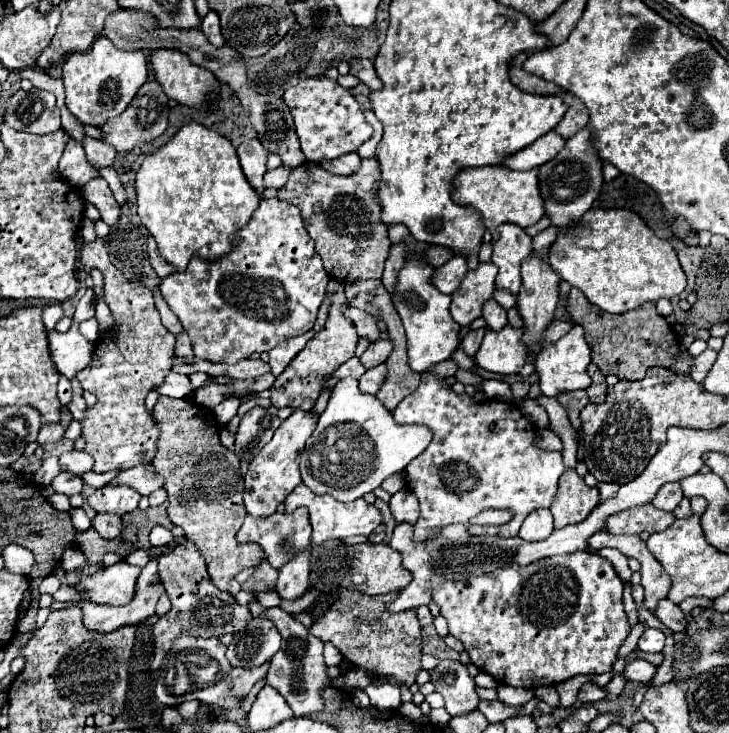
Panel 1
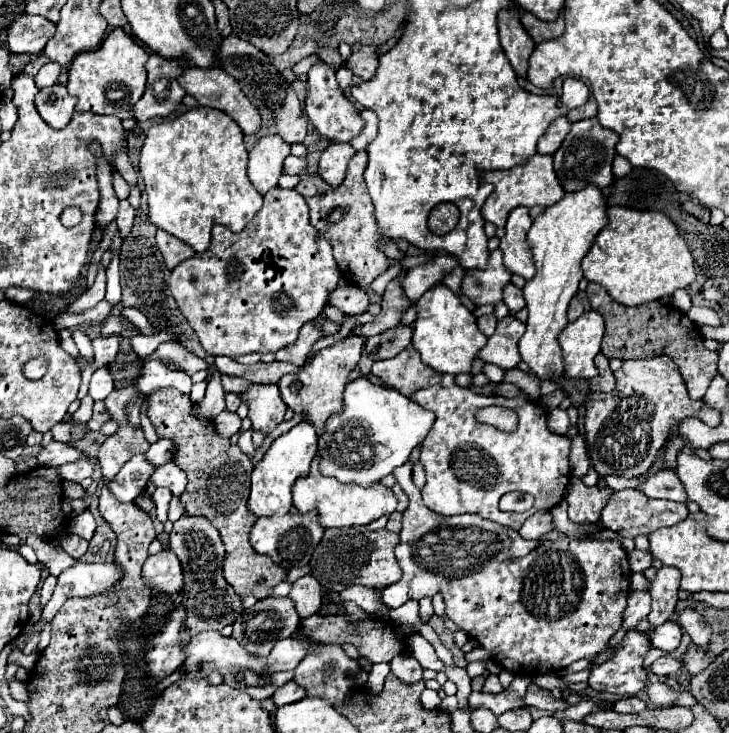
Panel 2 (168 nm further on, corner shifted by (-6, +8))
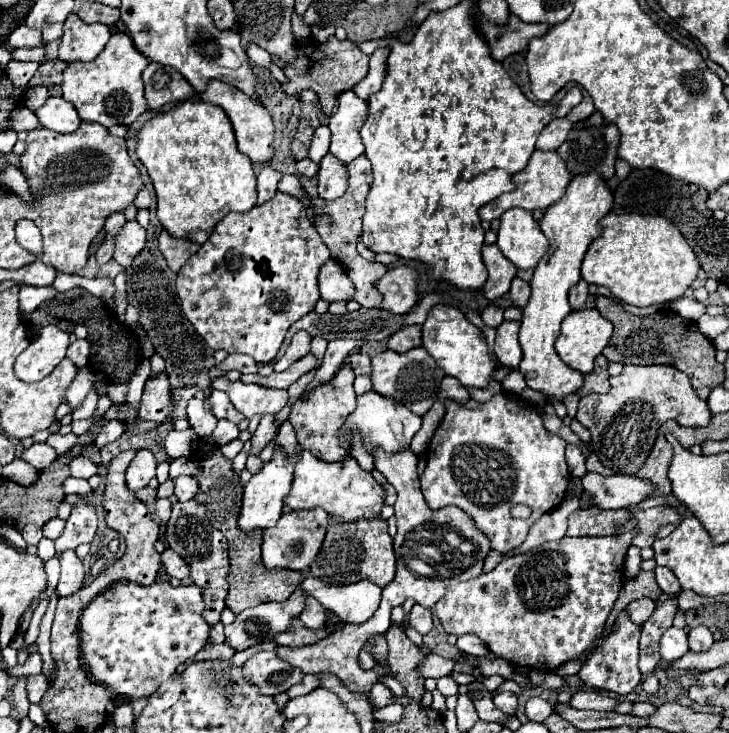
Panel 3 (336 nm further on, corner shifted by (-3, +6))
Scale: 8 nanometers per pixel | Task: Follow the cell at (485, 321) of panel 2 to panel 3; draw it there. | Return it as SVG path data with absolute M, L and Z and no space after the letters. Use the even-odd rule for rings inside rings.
M487 306L481 314L483 318L483 324L489 326L489 328L497 328L501 322L503 322L503 308L499 306Z

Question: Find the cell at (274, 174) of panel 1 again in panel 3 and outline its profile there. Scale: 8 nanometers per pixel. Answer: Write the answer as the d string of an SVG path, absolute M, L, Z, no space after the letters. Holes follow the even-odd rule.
M305 158L305 160L297 160L297 162L295 162L295 168L297 168L297 172L303 174L303 176L315 176L317 170L319 170L319 164L315 164L315 162L311 162L309 158Z

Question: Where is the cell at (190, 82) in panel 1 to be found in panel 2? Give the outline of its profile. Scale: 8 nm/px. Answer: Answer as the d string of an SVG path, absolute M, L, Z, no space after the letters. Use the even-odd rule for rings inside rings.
M184 68L184 74L178 78L180 86L198 100L200 106L210 106L210 108L218 108L222 112L226 112L240 128L244 134L256 134L262 122L262 116L258 112L258 108L246 98L246 94L242 92L240 84L236 78L232 78L230 74L226 74L222 68Z

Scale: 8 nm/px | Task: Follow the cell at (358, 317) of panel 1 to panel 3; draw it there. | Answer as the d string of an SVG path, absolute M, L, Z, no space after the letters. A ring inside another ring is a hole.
M329 260L323 266L319 274L319 290L321 290L321 298L327 302L349 302L353 300L355 294L351 280L335 260Z

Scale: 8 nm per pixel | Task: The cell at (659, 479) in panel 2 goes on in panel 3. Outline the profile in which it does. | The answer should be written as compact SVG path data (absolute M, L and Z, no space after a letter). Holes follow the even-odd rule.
M585 472L581 478L585 492L593 496L593 504L599 508L629 508L641 504L655 494L655 488L637 476L601 476L593 472Z

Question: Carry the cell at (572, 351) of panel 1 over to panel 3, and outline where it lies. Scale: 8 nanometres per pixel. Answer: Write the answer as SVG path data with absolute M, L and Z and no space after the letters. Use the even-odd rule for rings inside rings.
M595 308L571 312L563 324L555 342L557 354L581 374L589 374L595 358L607 346L613 326Z

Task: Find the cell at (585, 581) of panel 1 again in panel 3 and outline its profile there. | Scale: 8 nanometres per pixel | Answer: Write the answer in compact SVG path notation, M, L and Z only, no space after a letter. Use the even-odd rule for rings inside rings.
M625 532L621 536L603 536L603 538L567 538L565 536L563 540L557 540L557 542L545 542L545 544L541 544L541 546L537 546L537 548L525 552L525 554L505 558L501 564L497 564L487 574L481 574L473 580L465 580L465 582L459 582L459 584L447 588L447 594L435 604L435 612L437 612L447 634L457 634L457 636L475 634L487 644L489 652L493 652L499 658L505 658L515 668L531 668L531 670L541 670L541 672L553 672L561 664L581 656L603 634L609 612L613 610L617 596L619 596L619 590L623 588L623 582L625 582L625 554L627 554L627 548L631 546L631 536L633 536L631 532Z

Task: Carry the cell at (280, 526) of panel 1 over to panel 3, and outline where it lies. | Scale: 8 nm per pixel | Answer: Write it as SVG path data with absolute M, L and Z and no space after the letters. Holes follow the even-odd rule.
M321 508L309 512L289 512L279 518L275 528L263 530L261 542L261 558L267 568L287 568L287 570L305 570L317 556L321 542L325 538L329 516Z

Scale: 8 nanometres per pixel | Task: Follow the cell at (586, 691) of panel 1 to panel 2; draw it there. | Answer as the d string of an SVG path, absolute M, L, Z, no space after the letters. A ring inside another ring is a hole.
M628 630L626 636L622 638L622 642L616 646L616 650L618 652L614 652L606 662L592 666L588 684L596 692L612 692L612 694L620 694L620 696L634 696L648 684L648 672L642 666L644 656L650 650L648 634L640 632L640 630Z

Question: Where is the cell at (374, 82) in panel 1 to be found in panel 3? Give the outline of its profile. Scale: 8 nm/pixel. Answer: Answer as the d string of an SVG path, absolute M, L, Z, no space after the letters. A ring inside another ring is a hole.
M331 36L321 46L315 40L309 40L309 42L297 46L295 64L293 66L285 66L283 70L285 70L287 78L289 78L289 84L283 86L283 90L287 94L299 96L299 92L305 90L305 88L315 90L317 96L319 96L319 102L323 106L323 114L331 116L333 114L333 106L335 106L335 94L341 94L347 88L353 88L357 82L361 82L367 76L369 56L363 54L353 42L337 40L335 36Z

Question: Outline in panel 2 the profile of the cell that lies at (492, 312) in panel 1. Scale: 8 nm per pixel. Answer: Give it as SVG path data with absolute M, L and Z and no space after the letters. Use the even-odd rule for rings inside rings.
M508 284L504 288L504 302L506 306L510 308L510 312L518 312L524 308L524 296L522 296L522 288L514 286L514 284Z

